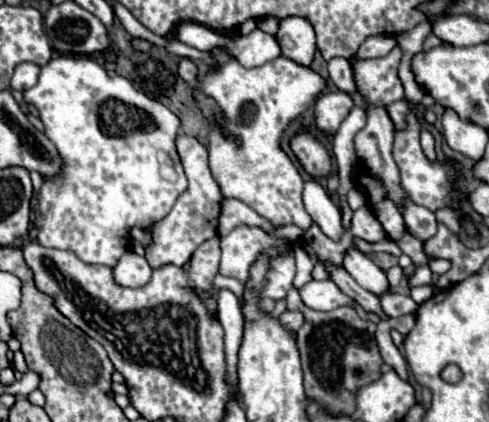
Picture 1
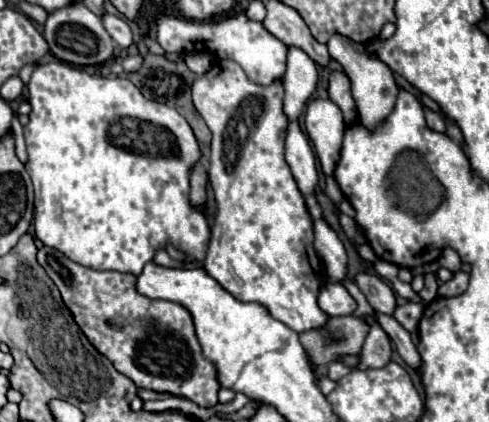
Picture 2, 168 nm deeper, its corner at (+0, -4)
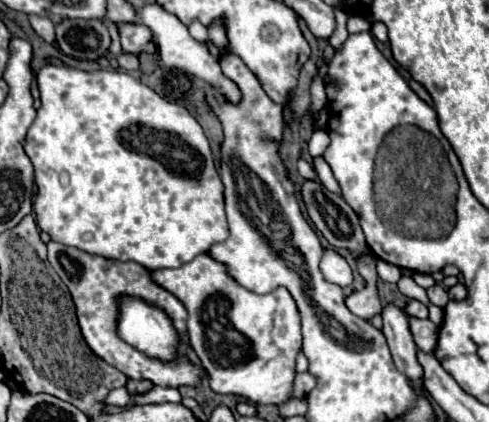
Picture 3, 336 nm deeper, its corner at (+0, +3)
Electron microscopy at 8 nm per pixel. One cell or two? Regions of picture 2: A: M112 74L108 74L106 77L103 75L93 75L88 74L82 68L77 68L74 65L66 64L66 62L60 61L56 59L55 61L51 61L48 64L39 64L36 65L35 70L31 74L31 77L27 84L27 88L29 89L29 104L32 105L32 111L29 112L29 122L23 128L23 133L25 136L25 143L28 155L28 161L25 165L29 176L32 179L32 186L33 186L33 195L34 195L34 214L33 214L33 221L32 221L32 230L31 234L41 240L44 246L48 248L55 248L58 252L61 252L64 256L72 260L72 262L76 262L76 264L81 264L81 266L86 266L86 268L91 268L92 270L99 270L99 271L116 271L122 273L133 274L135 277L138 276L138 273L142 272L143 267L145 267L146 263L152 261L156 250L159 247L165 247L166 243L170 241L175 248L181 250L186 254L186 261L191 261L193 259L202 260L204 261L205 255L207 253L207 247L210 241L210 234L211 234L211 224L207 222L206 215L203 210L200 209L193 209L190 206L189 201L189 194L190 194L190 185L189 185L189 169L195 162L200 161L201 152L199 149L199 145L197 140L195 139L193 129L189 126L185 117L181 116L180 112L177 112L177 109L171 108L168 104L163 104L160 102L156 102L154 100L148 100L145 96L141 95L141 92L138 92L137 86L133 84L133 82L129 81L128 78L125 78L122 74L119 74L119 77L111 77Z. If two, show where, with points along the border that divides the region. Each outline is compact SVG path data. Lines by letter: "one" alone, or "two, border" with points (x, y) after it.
A: one

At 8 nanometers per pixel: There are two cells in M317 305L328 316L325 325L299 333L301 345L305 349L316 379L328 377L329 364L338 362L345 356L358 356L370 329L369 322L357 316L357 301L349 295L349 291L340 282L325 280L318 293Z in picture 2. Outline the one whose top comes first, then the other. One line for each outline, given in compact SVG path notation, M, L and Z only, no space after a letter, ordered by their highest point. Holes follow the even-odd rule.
M324 281L318 293L317 305L328 317L357 314L357 301L340 282Z
M354 314L342 317L328 317L328 320L325 321L325 325L299 333L301 345L303 345L305 349L309 365L312 366L313 374L315 374L316 379L328 377L329 364L338 362L345 356L358 356L369 329L369 322L367 322L365 318Z

